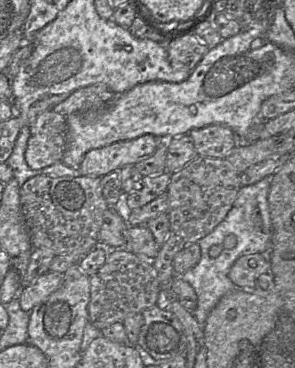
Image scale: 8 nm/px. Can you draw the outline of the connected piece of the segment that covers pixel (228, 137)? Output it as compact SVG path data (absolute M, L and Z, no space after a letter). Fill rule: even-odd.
M209 125L189 132L197 155L206 158L226 158L239 144L234 132L222 125Z

